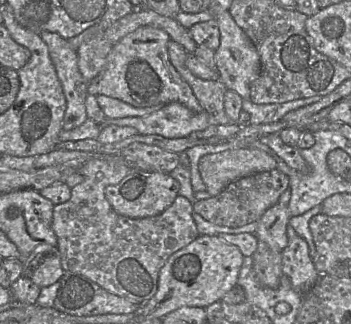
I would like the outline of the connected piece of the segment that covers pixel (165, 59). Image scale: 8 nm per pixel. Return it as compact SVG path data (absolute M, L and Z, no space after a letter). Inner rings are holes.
M142 26L115 43L100 73L89 83L87 93L119 99L134 107L163 106L178 102L193 112L203 110L189 84L169 59L169 34L157 27Z

